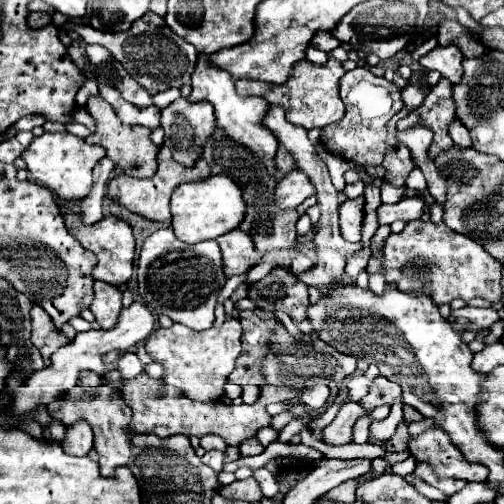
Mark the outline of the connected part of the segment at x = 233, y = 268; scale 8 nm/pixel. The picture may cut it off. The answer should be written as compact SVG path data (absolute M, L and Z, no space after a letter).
M232 230L224 236L220 236L216 242L222 248L226 278L236 276L236 274L246 274L264 256L262 252L256 250L250 234L242 232L242 230Z

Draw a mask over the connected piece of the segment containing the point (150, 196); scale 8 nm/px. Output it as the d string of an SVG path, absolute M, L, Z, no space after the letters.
M166 146L160 148L160 154L158 154L158 170L152 178L132 178L132 176L116 176L110 180L108 184L108 198L112 202L118 202L120 206L124 206L128 212L134 212L142 218L148 218L148 220L154 220L154 222L164 222L170 218L170 212L168 212L168 202L170 202L170 196L174 192L176 186L184 184L184 182L194 182L194 180L204 180L210 176L210 166L204 164L204 158L200 158L196 162L194 168L184 168L176 162L172 162L172 154Z

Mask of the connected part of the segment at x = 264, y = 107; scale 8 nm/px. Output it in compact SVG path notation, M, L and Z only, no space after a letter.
M200 56L200 62L196 66L196 74L192 74L192 94L190 94L188 100L190 102L200 102L200 100L210 102L216 110L216 120L218 120L220 128L224 128L228 138L232 138L234 142L238 142L238 144L246 146L248 150L260 154L260 160L266 166L268 174L276 172L274 158L276 158L276 152L278 152L278 140L264 126L264 116L270 110L270 104L264 102L264 98L256 98L256 96L242 98L242 96L238 96L236 90L234 90L232 76L226 70L218 70L218 68L210 66L206 62L206 56Z

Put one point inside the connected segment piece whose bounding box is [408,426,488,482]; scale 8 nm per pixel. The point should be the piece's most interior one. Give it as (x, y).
(434, 446)

